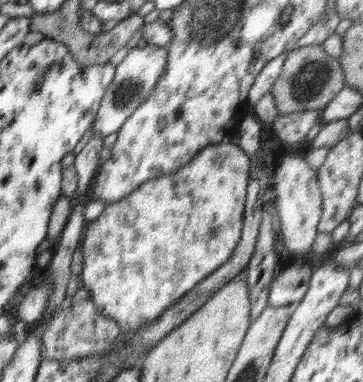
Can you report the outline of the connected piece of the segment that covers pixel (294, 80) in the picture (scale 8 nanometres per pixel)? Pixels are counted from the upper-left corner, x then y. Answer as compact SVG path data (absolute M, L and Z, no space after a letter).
M316 43L290 50L270 94L274 98L278 113L289 115L295 112L323 110L345 87L346 81L339 59L325 53L320 44Z

